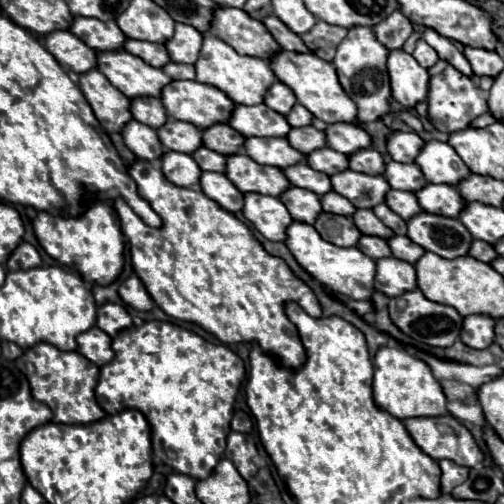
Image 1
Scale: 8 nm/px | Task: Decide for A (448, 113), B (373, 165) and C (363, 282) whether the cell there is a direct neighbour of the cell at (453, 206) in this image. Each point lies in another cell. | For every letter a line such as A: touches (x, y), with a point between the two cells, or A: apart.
A: apart
B: apart
C: apart

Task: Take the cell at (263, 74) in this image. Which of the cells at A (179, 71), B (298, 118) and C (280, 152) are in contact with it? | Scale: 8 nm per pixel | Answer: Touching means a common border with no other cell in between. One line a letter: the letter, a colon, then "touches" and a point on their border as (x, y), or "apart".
A: touches (195, 71)
B: apart
C: apart

